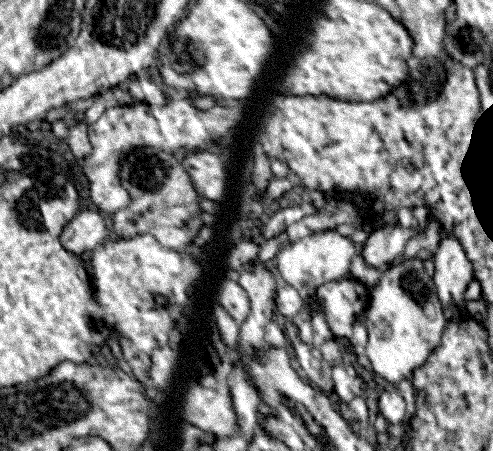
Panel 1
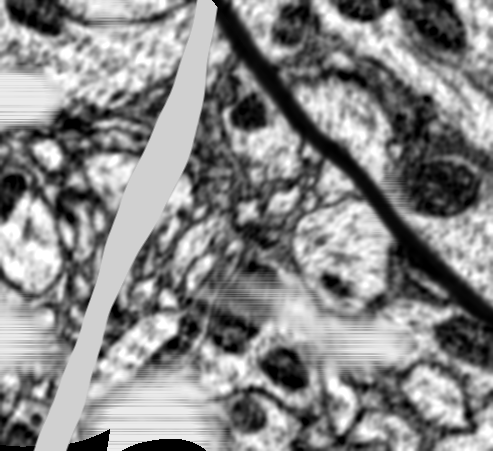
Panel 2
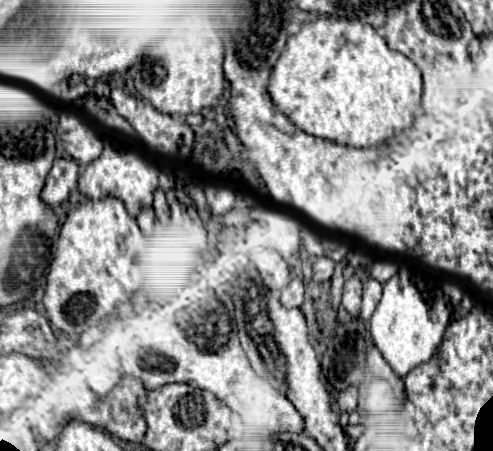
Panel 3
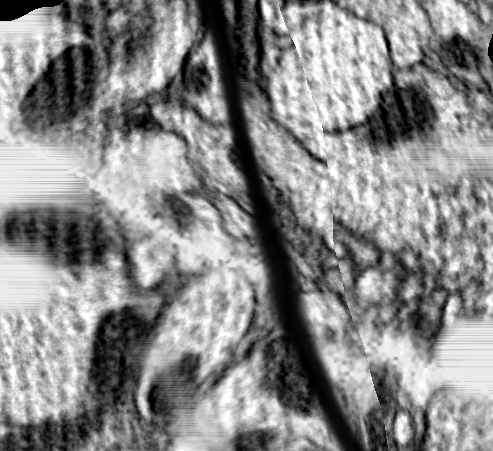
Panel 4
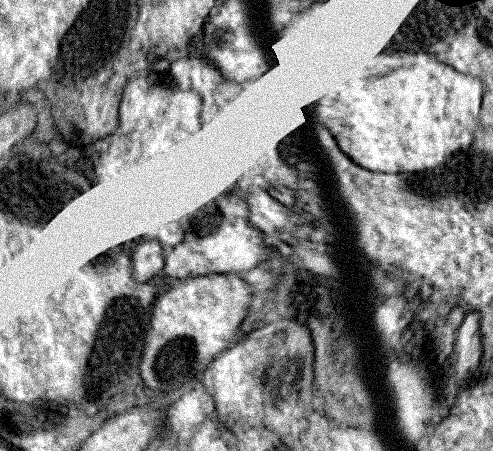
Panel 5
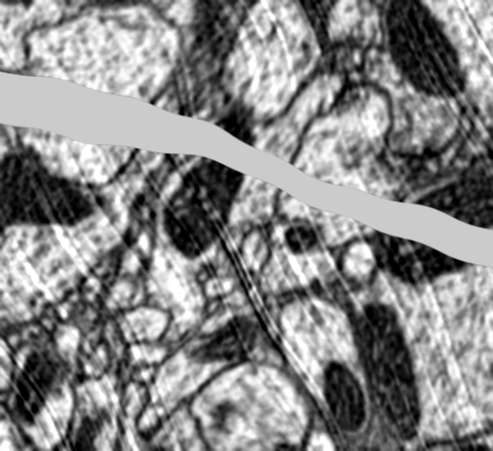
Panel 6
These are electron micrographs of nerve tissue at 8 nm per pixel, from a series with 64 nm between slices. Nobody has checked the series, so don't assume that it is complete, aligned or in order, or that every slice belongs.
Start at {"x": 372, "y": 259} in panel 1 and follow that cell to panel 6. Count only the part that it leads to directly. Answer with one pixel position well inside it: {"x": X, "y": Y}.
{"x": 66, "y": 338}

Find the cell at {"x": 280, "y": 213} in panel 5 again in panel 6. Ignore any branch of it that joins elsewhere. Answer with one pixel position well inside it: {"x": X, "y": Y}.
{"x": 254, "y": 252}

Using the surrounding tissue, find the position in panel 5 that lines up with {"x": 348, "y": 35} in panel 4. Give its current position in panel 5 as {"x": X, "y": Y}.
{"x": 440, "y": 89}

